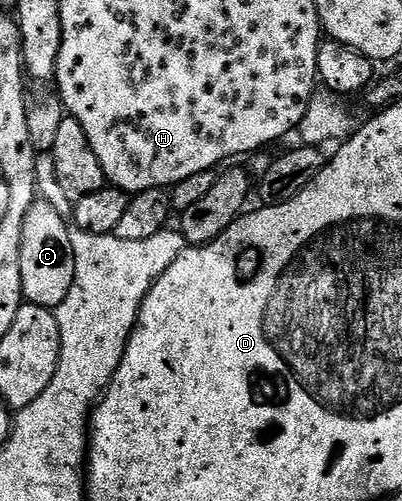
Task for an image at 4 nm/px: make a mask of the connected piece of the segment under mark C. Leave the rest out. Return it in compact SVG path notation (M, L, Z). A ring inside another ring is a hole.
M38 202L27 210L27 218L23 222L23 294L30 304L38 304L44 308L57 309L67 298L67 290L71 290L71 282L75 282L75 254L69 237L70 225L49 204Z

